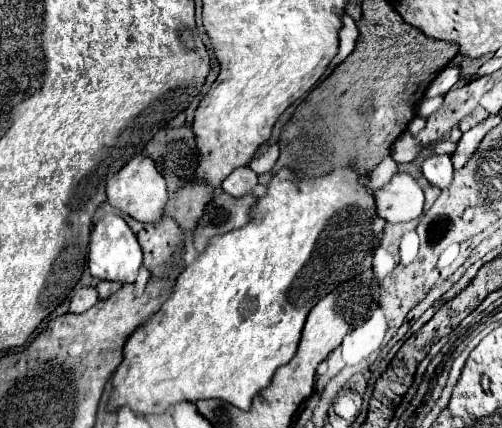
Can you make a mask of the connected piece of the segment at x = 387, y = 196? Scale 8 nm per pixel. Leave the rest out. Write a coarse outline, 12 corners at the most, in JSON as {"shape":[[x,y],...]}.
{"shape":[[406,172],[374,192],[386,222],[422,216],[424,192]]}

